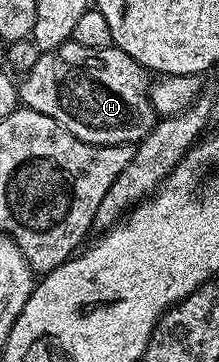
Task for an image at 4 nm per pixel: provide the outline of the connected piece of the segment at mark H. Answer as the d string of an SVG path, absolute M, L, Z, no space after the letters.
M70 39L49 53L42 53L30 69L24 70L19 81L19 101L24 108L34 109L59 123L71 135L92 145L133 145L148 135L157 124L158 114L149 102L150 74L135 63L122 49L92 49Z

